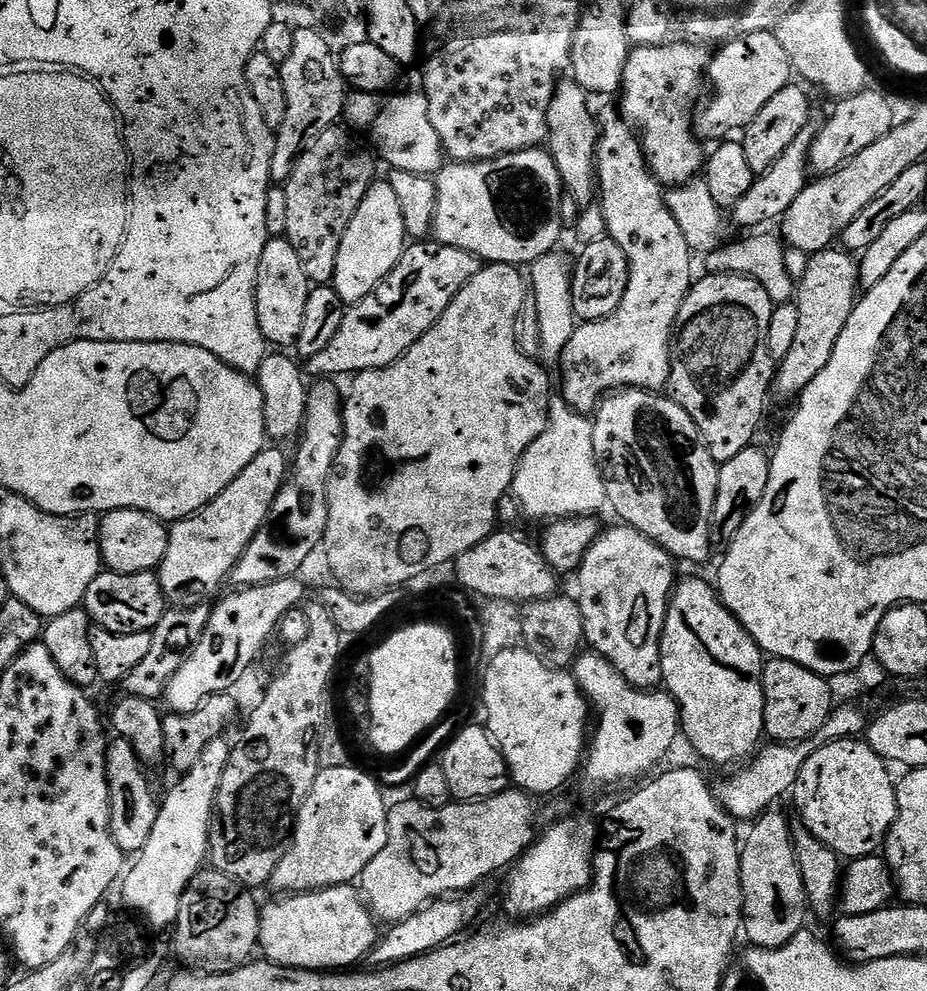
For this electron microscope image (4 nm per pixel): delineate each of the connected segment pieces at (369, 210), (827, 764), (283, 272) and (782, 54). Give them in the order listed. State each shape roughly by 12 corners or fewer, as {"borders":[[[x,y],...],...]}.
{"borders":[[[373,182],[350,218],[331,287],[351,306],[409,239],[394,190]],[[860,738],[810,754],[803,827],[849,861],[896,817],[884,757]],[[287,238],[258,262],[258,326],[295,345],[310,285]],[[775,32],[735,37],[711,57],[705,141],[739,133],[793,83]]]}

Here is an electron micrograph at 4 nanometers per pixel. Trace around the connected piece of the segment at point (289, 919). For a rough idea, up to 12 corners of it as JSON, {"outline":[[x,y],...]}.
{"outline":[[352,884],[260,909],[259,951],[283,968],[348,970],[378,939]]}

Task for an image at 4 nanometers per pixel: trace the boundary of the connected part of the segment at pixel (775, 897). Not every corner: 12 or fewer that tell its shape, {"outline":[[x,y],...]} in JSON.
{"outline":[[773,806],[740,850],[742,932],[781,948],[805,931],[793,825]]}

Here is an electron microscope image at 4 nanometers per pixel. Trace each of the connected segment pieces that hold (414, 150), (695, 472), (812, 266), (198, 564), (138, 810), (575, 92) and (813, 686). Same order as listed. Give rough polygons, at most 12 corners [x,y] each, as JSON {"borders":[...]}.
{"borders":[[[420,90],[353,91],[343,119],[389,169],[435,177],[446,157]],[[671,395],[591,425],[612,507],[677,561],[714,555],[720,465]],[[815,253],[799,277],[794,347],[773,401],[826,370],[861,291],[853,253]],[[265,446],[169,527],[171,607],[208,604],[266,522],[290,460]],[[129,740],[109,743],[110,826],[126,854],[146,846],[161,797]],[[575,78],[556,85],[546,151],[581,210],[598,200],[598,116]],[[792,660],[764,665],[764,736],[810,738],[832,713],[827,679]]]}

